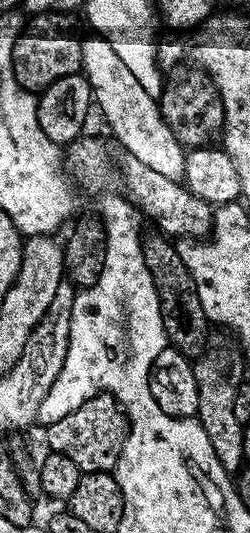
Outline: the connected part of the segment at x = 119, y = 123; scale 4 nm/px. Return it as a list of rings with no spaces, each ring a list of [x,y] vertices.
[[[96,34],[80,41],[82,73],[93,92],[94,103],[99,106],[111,132],[139,162],[151,170],[166,175],[175,181],[182,181],[185,174],[186,151],[171,130],[158,108],[158,101],[143,88],[127,65],[119,59],[112,44]]]

